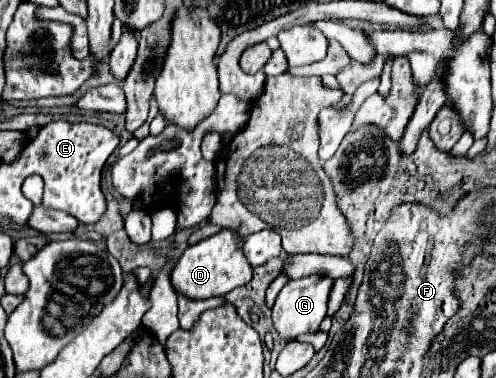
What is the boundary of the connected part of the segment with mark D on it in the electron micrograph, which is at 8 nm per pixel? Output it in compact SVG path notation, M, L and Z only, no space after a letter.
M223 229L221 233L187 247L171 273L173 289L187 299L199 301L199 299L227 295L231 289L249 283L251 265L247 263L245 255L241 251L241 245L243 245L243 239L239 239L231 229Z

